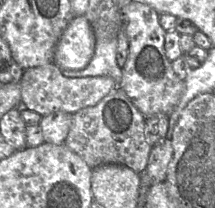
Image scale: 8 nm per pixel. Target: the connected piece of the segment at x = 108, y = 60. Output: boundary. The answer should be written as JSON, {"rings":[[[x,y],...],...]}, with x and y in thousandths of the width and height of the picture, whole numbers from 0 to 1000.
{"rings":[[[456,183],[419,303],[381,337],[288,337],[288,356],[312,375],[498,365],[553,413],[572,341],[544,303],[544,226],[544,183]]]}

